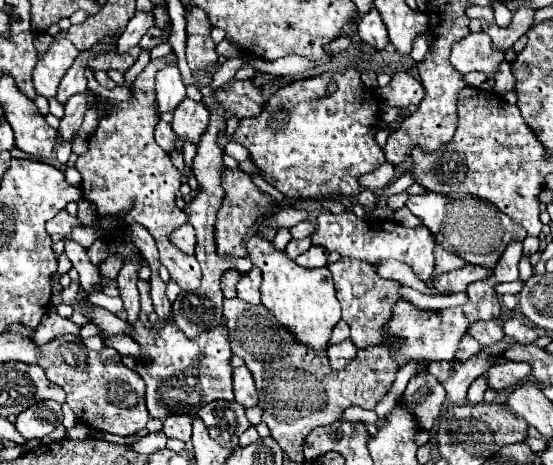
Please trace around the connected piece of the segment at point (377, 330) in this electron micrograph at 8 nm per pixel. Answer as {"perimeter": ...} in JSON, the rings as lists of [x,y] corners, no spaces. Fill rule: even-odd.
{"perimeter":[[[340,258],[338,262],[328,264],[328,268],[334,274],[336,284],[338,284],[338,298],[344,304],[342,306],[344,316],[348,316],[352,342],[360,350],[382,344],[386,340],[384,332],[386,332],[388,320],[392,318],[392,308],[398,304],[398,300],[406,300],[406,298],[400,296],[402,284],[396,282],[396,280],[382,278],[376,272],[376,266],[372,266],[368,262],[362,262],[362,260],[344,260],[344,258]],[[354,268],[374,268],[374,274],[372,274],[372,270],[354,270]]]}

